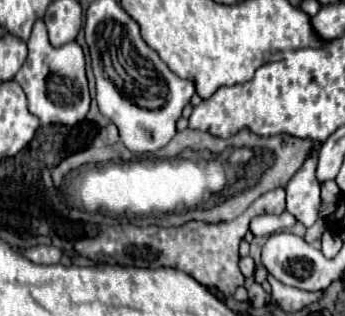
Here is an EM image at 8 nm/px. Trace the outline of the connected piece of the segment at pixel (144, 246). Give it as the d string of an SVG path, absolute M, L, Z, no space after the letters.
M275 189L249 205L241 217L229 223L207 225L201 221L191 221L183 227L135 227L131 223L113 225L107 231L99 233L93 239L81 239L75 243L75 251L91 261L109 263L109 265L133 265L133 267L173 267L185 271L193 279L197 279L205 287L215 287L223 295L233 295L237 287L243 285L245 277L239 271L239 243L243 235L249 231L249 221L255 215L273 213L279 215L285 211L285 189Z

